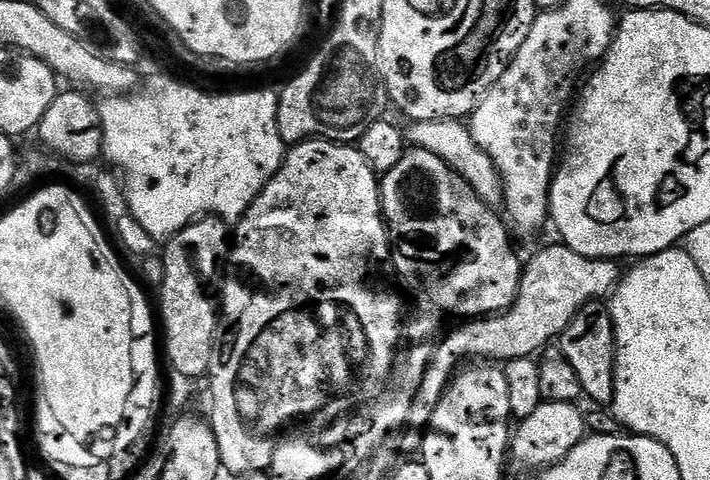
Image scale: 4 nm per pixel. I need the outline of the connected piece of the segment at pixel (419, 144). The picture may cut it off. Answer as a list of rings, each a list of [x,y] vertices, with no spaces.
[[[463,119],[418,120],[409,123],[406,128],[406,140],[413,148],[430,150],[430,154],[438,154],[438,158],[445,160],[489,208],[496,210],[503,205],[504,183],[500,181],[500,171],[494,166],[490,154],[483,152],[478,142],[474,142],[471,127]]]

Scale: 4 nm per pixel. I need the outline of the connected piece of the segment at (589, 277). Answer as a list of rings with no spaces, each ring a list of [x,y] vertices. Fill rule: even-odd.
[[[563,242],[555,243],[526,260],[520,273],[520,289],[511,307],[494,316],[461,323],[464,324],[461,328],[454,329],[440,345],[432,348],[432,356],[422,375],[422,384],[410,406],[409,429],[427,429],[453,376],[465,362],[507,362],[535,357],[567,330],[572,319],[585,306],[603,301],[615,292],[622,275],[621,269],[616,269],[617,261],[586,258],[570,250]]]

